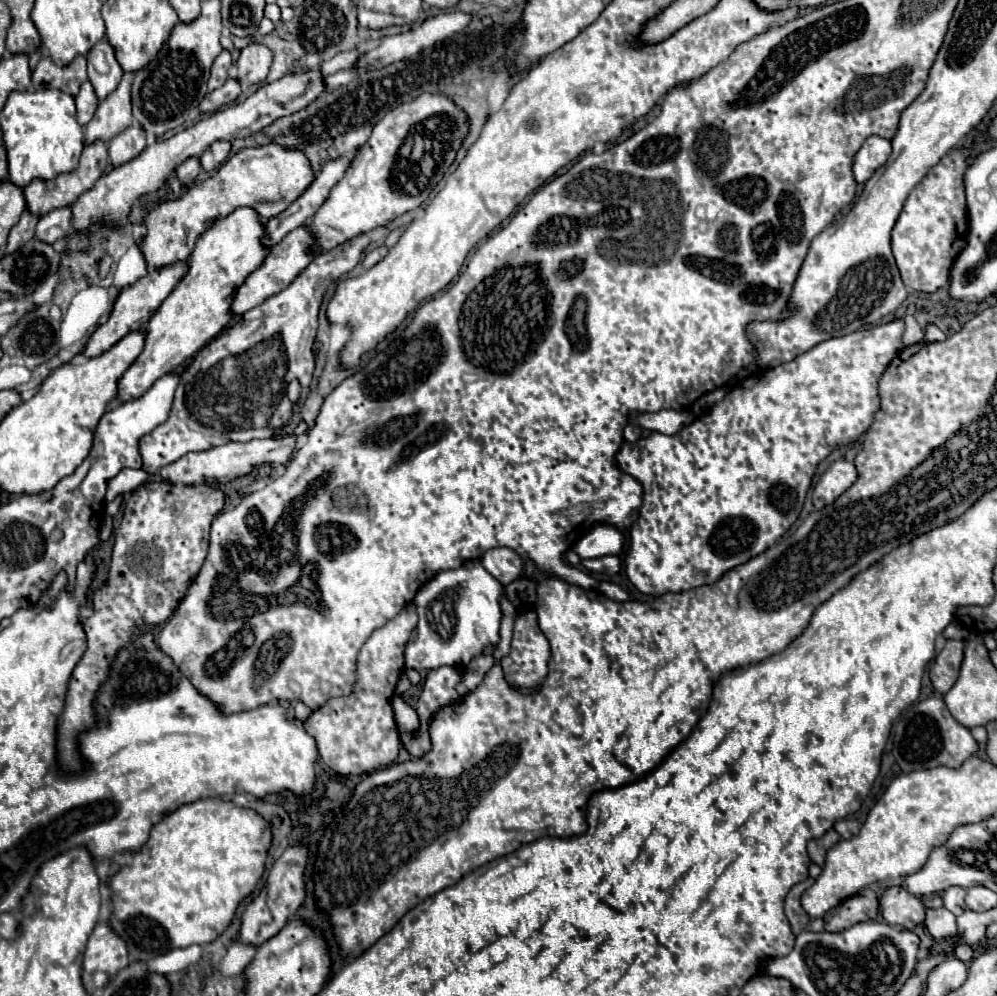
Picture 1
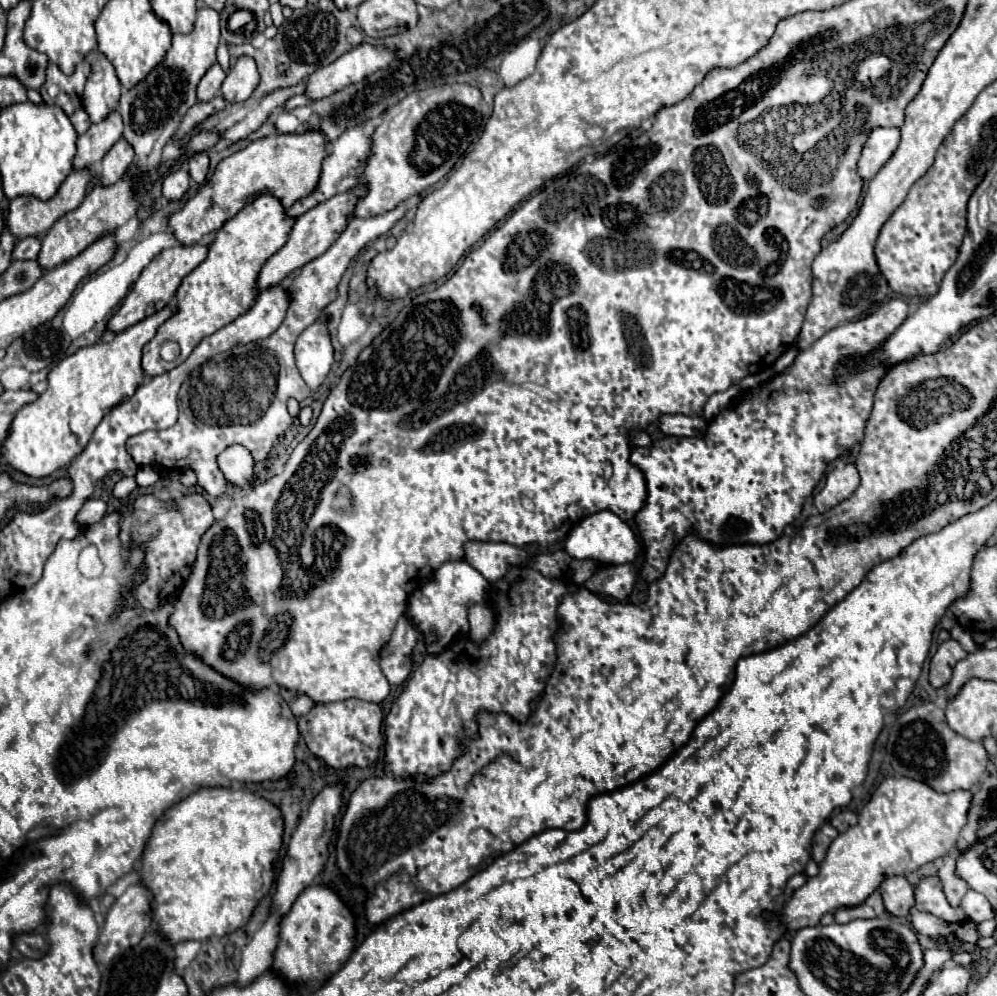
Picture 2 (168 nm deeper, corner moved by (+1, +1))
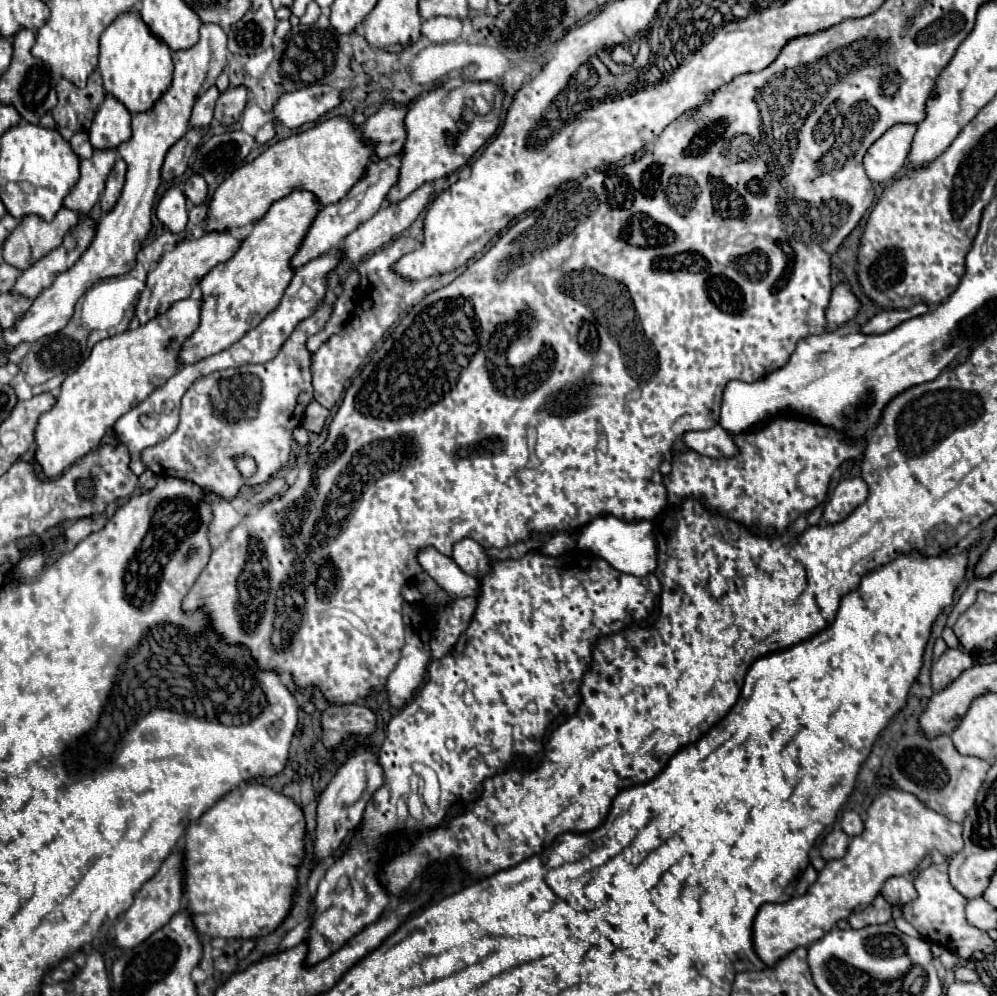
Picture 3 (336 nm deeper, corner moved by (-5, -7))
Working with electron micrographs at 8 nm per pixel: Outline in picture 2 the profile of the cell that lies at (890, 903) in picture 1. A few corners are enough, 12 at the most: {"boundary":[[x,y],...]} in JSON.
{"boundary":[[888,877],[880,885],[884,907],[908,917],[914,889],[904,877]]}

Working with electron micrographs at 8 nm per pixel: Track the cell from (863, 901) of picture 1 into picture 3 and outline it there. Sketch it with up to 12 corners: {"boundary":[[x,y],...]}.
{"boundary":[[878,895],[866,909],[852,913],[848,923],[854,929],[888,923],[892,907]]}

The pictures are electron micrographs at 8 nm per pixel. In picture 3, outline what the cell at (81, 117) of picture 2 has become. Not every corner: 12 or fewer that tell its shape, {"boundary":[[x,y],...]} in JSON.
{"boundary":[[76,133],[70,139],[78,159],[92,157],[92,145],[86,133]]}

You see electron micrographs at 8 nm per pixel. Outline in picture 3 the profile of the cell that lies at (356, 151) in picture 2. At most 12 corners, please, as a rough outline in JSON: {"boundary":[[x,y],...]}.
{"boundary":[[384,101],[362,125],[380,159],[402,151],[408,105]]}

